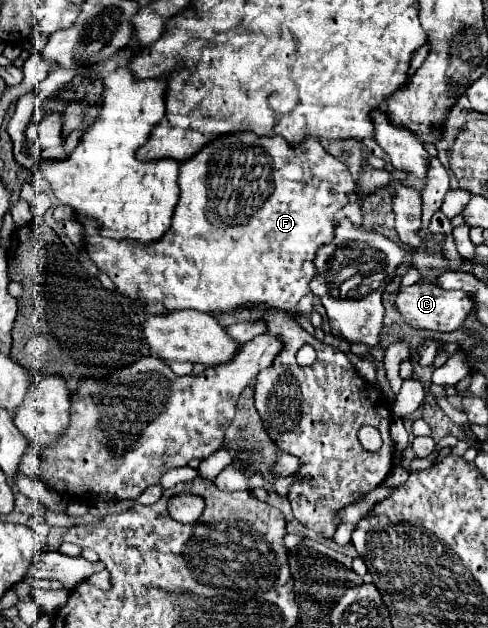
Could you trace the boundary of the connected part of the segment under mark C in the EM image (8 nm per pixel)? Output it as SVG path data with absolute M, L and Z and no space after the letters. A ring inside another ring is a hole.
M422 279L411 287L401 287L397 295L397 309L403 315L405 323L413 329L429 329L429 331L441 331L451 333L463 327L465 319L471 313L471 299L467 293L461 291L445 291L437 285L436 279Z

